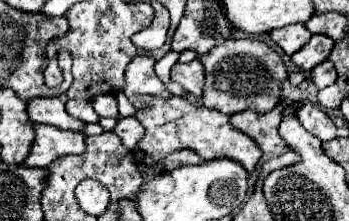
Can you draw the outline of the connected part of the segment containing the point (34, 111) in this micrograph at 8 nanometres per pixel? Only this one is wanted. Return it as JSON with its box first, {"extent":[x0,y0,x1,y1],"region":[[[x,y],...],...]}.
{"extent":[27,97,85,131],"region":[[[41,97],[41,99],[27,101],[27,115],[33,123],[47,123],[57,129],[81,131],[85,125],[83,121],[67,115],[59,97]]]}

